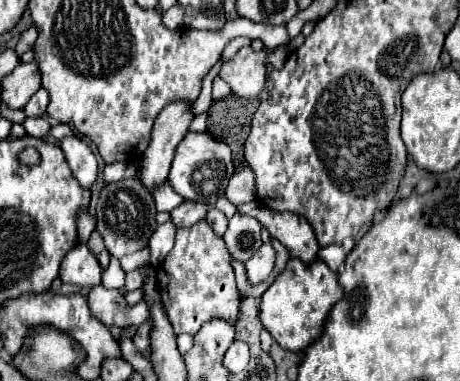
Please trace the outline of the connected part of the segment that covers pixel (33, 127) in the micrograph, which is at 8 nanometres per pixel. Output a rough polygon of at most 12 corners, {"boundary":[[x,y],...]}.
{"boundary":[[26,118],[26,134],[42,138],[52,128],[46,118]]}

